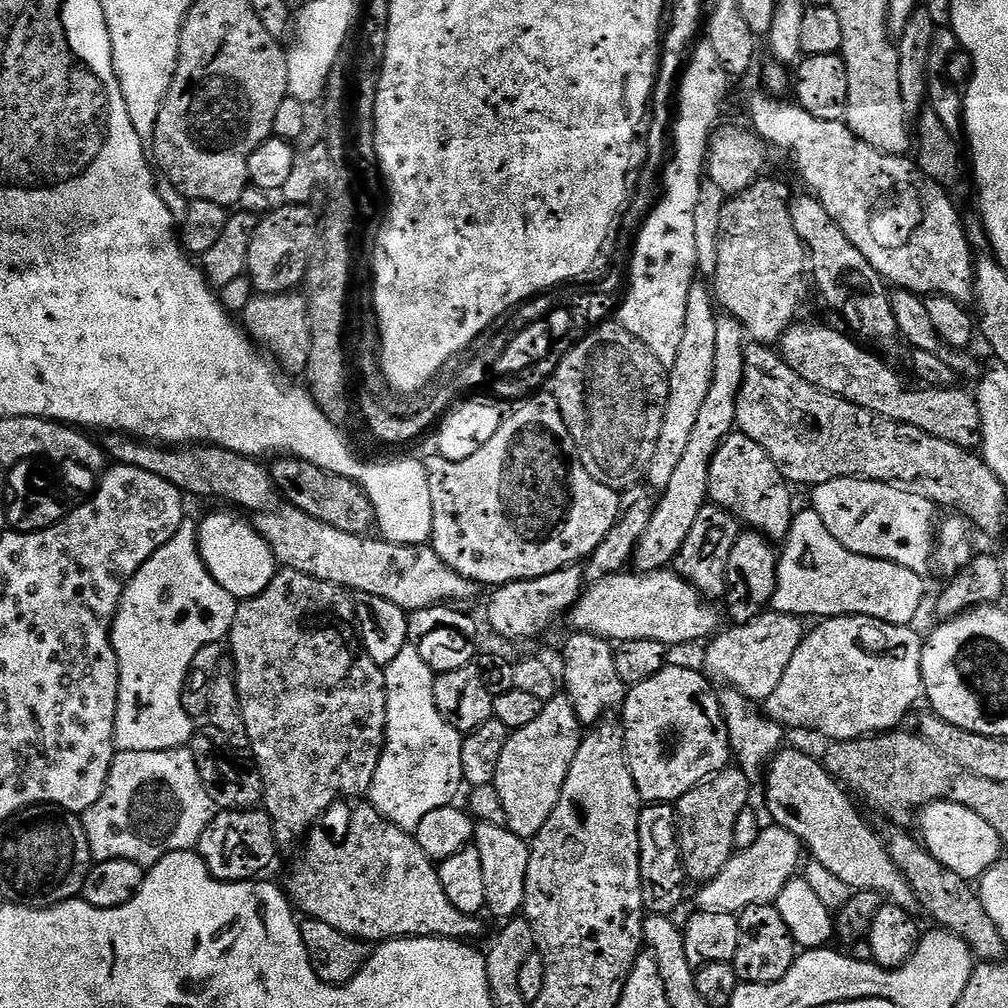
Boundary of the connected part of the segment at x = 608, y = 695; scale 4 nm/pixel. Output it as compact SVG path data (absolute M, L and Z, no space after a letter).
M589 632L571 633L572 637L564 644L564 672L562 668L562 688L575 707L581 725L595 726L609 715L611 708L619 709L623 705L626 686L622 678L618 678L618 666L613 641L604 640Z

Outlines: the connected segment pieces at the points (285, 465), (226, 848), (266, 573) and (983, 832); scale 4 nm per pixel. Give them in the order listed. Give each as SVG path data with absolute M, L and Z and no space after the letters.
M282 456L273 459L271 464L270 473L272 481L276 483L276 491L283 499L284 496L288 499L285 501L291 507L310 514L310 518L318 518L318 522L326 522L326 526L334 526L334 530L346 530L346 534L363 536L371 533L371 528L373 531L376 507L359 484L350 478L322 470L296 456Z
M220 810L206 826L198 845L208 874L216 880L252 882L276 860L278 845L272 820L263 810Z
M212 512L198 524L198 539L200 541L200 557L206 570L231 596L237 601L249 600L266 586L270 586L274 575L274 557L270 546L256 531L251 523L239 520L232 512Z
M935 800L933 804L920 809L918 824L919 820L918 836L924 849L934 854L934 858L938 858L938 862L942 862L946 870L954 870L954 874L958 874L963 880L979 881L1002 858L998 830L994 830L994 826L986 822L986 818L978 818L978 814L974 814L974 810L966 806L949 800Z

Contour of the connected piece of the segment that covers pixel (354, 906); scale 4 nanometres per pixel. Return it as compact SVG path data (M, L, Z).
M364 802L364 805L362 805L361 808L353 814L352 821L350 821L348 824L348 833L345 834L344 841L342 841L341 844L335 844L335 842L332 841L326 833L319 832L319 830L313 830L309 832L306 837L306 843L308 843L308 848L302 849L300 852L300 857L298 857L297 860L294 861L292 864L292 873L290 873L288 876L288 884L286 883L286 892L287 895L290 897L291 903L295 905L295 907L299 909L301 913L303 913L302 911L304 911L305 913L303 915L307 917L307 919L317 920L318 922L326 922L326 926L334 926L334 930L342 930L342 934L346 934L347 936L353 936L355 940L363 940L365 942L373 942L372 940L376 940L375 942L383 942L385 940L399 940L401 938L443 938L446 940L463 941L465 938L472 938L468 936L478 935L479 932L482 931L484 928L484 924L482 922L483 919L462 914L462 910L454 910L453 904L450 903L450 898L446 898L446 890L442 890L442 882L440 881L440 873L438 871L437 865L434 863L433 860L431 860L431 858L429 858L429 856L425 854L425 852L422 850L422 846L418 846L415 835L410 832L403 832L398 826L394 826L394 822L390 822L386 817L383 816L383 814L381 814L379 810L373 808L371 803Z

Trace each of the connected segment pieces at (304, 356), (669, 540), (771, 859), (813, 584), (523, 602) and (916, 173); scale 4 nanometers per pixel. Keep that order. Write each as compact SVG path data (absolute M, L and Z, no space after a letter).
M299 291L279 292L269 296L253 295L250 306L246 306L246 310L242 313L242 327L257 345L265 344L269 348L267 351L285 373L286 371L303 373L307 369L312 346L312 331L308 299Z
M717 315L716 321L718 339L714 350L714 382L710 382L710 391L706 393L694 431L690 433L690 443L687 444L674 475L670 477L670 486L659 493L650 526L646 526L646 534L642 534L632 553L631 567L640 574L663 572L675 561L678 550L682 550L682 542L686 542L694 522L698 522L698 514L709 503L710 462L718 446L722 446L724 439L732 435L736 428L738 394L740 383L744 381L746 333L742 322L738 322L732 315Z
M767 825L754 846L733 853L717 876L707 881L698 894L697 907L707 912L731 912L738 914L750 905L775 903L787 882L799 873L804 847L796 835L776 825Z
M805 507L805 512L797 511L792 518L788 536L782 542L782 551L778 556L776 566L776 589L772 595L771 611L781 612L807 618L827 618L829 616L872 616L887 624L913 623L912 619L920 612L924 604L925 577L908 570L905 566L894 562L876 560L864 557L862 554L851 553L842 546L834 535L826 530L826 525L811 507Z
M576 566L554 570L554 574L542 574L542 578L499 585L488 600L488 624L504 640L532 640L542 635L563 612L565 615L580 599L585 587L585 577Z
M757 90L748 100L748 116L752 119L750 128L753 132L767 141L773 149L781 148L784 152L792 152L792 160L796 163L796 168L800 171L800 176L809 184L811 195L819 200L820 205L826 210L826 214L830 214L830 218L834 218L834 222L839 224L842 234L846 234L846 238L850 238L850 242L854 242L854 246L858 246L858 250L862 250L862 258L866 258L870 262L870 266L874 266L874 270L878 270L878 274L883 276L889 285L895 286L897 289L914 292L921 298L927 298L931 295L945 296L946 298L954 298L961 302L968 302L973 299L974 289L976 286L976 273L974 271L974 249L968 243L968 234L966 231L965 221L960 220L960 212L956 209L956 204L951 200L949 189L943 188L938 182L934 182L934 178L930 178L925 172L916 165L915 159L908 156L891 156L890 154L882 154L878 150L874 150L874 146L870 146L866 142L862 142L862 138L858 138L849 130L844 120L835 120L834 122L822 122L822 118L814 118L806 109L800 107L795 102L789 104L780 104L777 97L763 91Z

